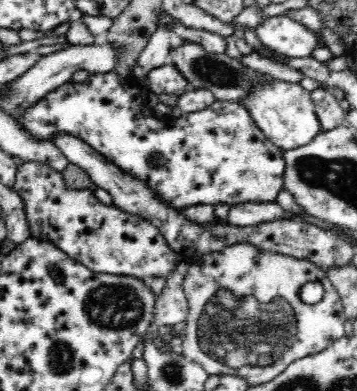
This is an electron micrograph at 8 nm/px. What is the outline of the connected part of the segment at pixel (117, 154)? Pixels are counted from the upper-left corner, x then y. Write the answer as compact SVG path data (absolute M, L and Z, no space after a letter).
M115 71L107 73L91 73L88 76L87 82L67 82L59 89L49 92L49 94L43 96L35 104L28 106L21 114L20 119L17 119L19 125L21 125L31 136L38 138L39 140L53 141L53 138L57 134L70 134L75 138L80 138L83 142L86 142L93 150L102 154L107 160L117 165L119 169L135 175L135 177L141 179L141 181L147 183L155 193L159 193L159 197L167 203L167 205L183 211L185 208L195 204L239 204L242 202L275 202L279 191L284 188L283 175L285 170L284 150L280 149L276 144L273 144L265 133L253 121L249 109L245 109L241 103L231 101L212 100L208 107L203 110L195 111L192 113L183 113L177 118L168 117L164 112L157 113L156 109L153 109L147 105L149 91L134 80L130 81L121 75L117 75Z

